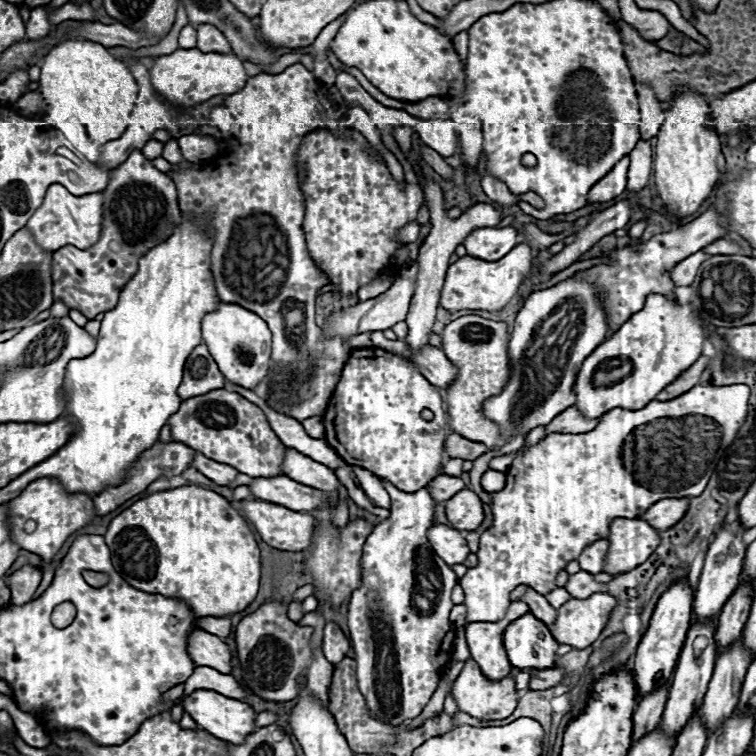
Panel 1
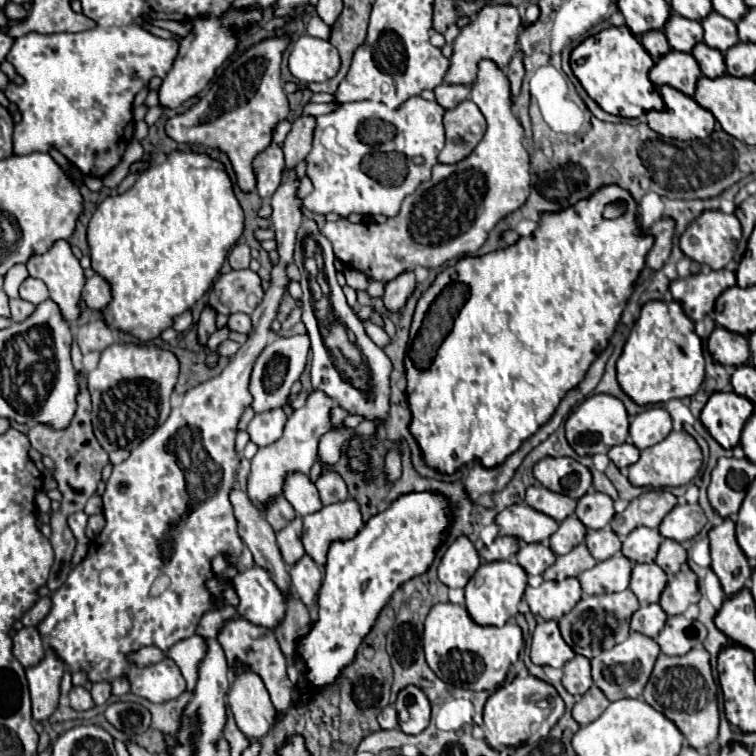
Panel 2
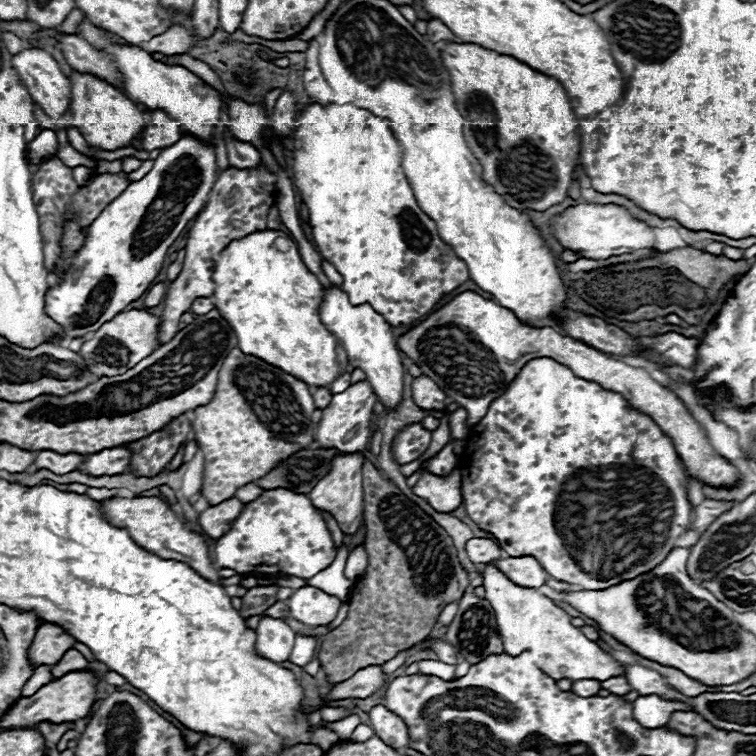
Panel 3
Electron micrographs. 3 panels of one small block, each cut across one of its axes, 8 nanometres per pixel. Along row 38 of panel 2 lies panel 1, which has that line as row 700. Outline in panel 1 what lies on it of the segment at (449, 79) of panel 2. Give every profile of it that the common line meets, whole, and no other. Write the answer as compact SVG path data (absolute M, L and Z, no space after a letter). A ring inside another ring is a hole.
M472 658L464 662L464 668L462 668L460 676L454 680L452 696L454 696L460 712L464 712L468 716L474 716L478 720L504 720L514 712L516 702L518 702L514 678L508 676L508 678L504 678L500 682L490 682L490 680L486 680L482 676L478 664Z

